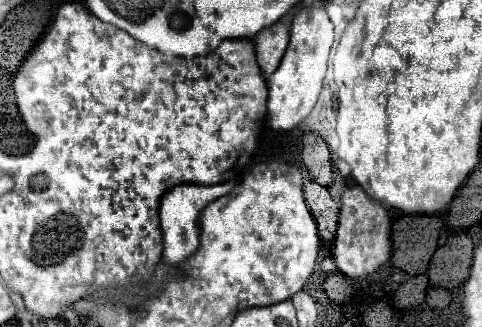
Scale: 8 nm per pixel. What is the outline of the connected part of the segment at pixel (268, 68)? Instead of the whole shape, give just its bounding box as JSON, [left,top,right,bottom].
[253,22,289,76]

